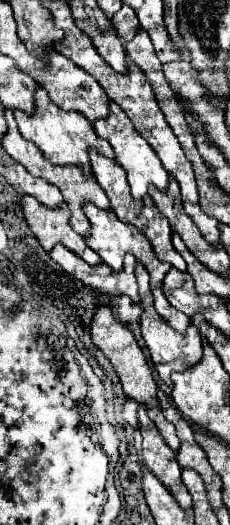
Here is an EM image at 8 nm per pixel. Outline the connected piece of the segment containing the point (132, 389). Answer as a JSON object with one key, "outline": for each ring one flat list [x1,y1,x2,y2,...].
{"outline":[[98,305,96,313,94,313,94,317,92,317,92,323,90,323,90,335,92,335,92,343,110,359,114,371,116,371,118,377,120,377,120,383,122,383,122,387,124,387,126,397,136,399,138,403,144,403,144,405,146,405,148,417,154,421,154,425,156,425,158,431,162,433,162,437,164,437,164,441,168,443,168,447,170,447,172,451,178,451,180,441,176,439,174,425,168,423,168,421,164,419,164,415,160,413,160,405,158,405,158,399,156,399,156,391,158,391,158,389,156,389,156,381,154,381,154,377,152,377,152,371,150,371,148,361,146,361,146,357,144,357,144,351,142,351,140,345,136,343,132,331,116,319,116,315,112,313,112,309,110,309,108,305]]}

